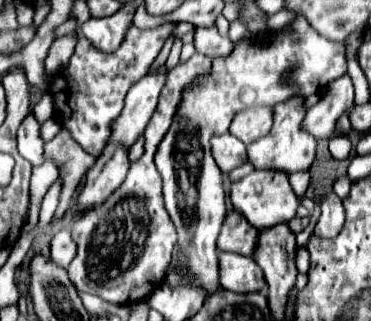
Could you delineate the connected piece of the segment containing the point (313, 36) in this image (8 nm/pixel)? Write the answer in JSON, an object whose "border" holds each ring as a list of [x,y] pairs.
{"border":[[[295,17],[289,25],[273,31],[269,39],[253,39],[243,37],[241,41],[233,43],[233,51],[227,57],[213,59],[213,75],[205,79],[201,87],[191,87],[185,91],[185,101],[181,103],[181,111],[177,113],[175,123],[167,131],[165,139],[159,143],[155,165],[163,177],[163,195],[165,195],[165,207],[169,211],[169,217],[177,229],[179,235],[179,249],[183,257],[187,259],[185,267],[171,267],[165,275],[165,283],[169,287],[175,285],[195,285],[205,291],[205,295],[213,295],[221,289],[219,283],[219,259],[217,259],[217,237],[225,219],[225,193],[223,193],[223,179],[221,171],[211,155],[211,143],[209,139],[213,135],[221,135],[229,129],[233,117],[239,111],[245,111],[253,105],[269,105],[275,107],[277,103],[289,101],[293,97],[309,97],[317,91],[323,91],[331,81],[347,73],[347,61],[345,61],[345,49],[341,43],[333,43],[319,35],[305,17]]]}

